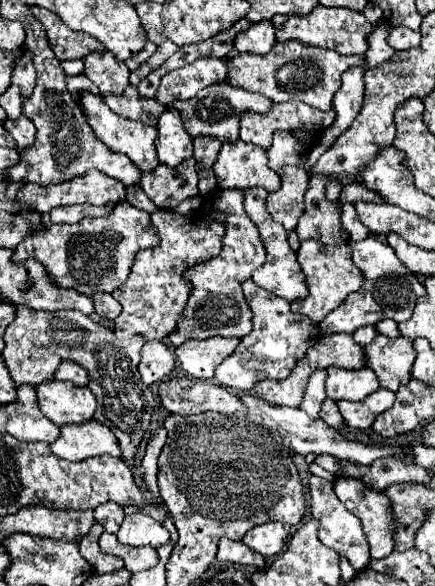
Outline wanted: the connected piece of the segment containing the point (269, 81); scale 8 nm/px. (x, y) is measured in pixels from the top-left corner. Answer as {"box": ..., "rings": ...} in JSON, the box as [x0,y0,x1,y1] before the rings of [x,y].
{"box":[223,41,363,111],"rings":[[[299,41],[275,43],[267,55],[233,55],[229,57],[229,77],[223,83],[241,87],[253,93],[261,93],[273,103],[285,101],[303,101],[321,111],[329,111],[333,105],[333,95],[341,87],[341,73],[349,67],[363,65],[363,55],[339,55],[337,51],[311,47]]]}

